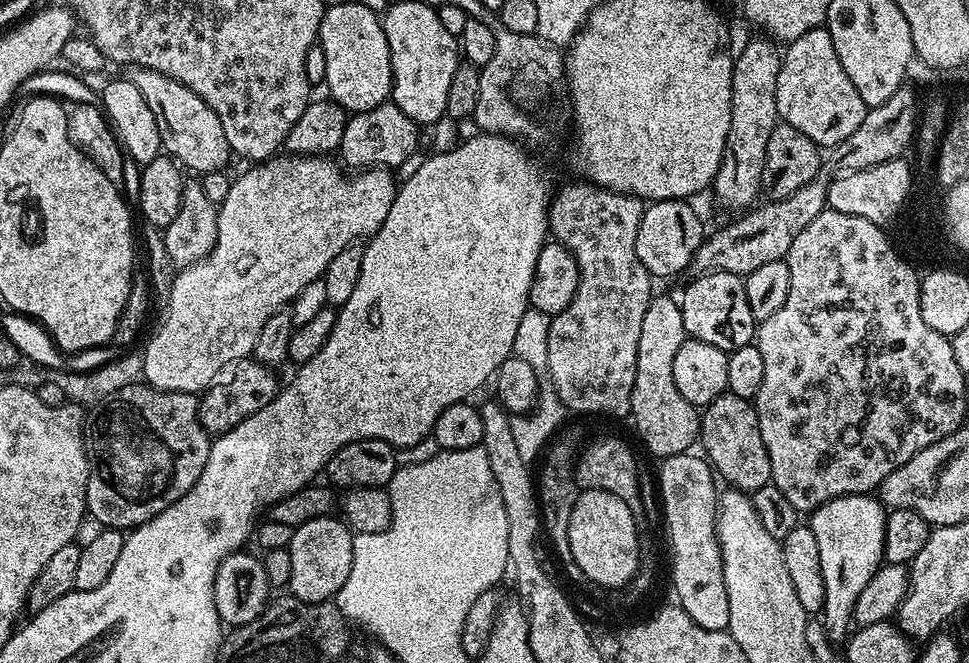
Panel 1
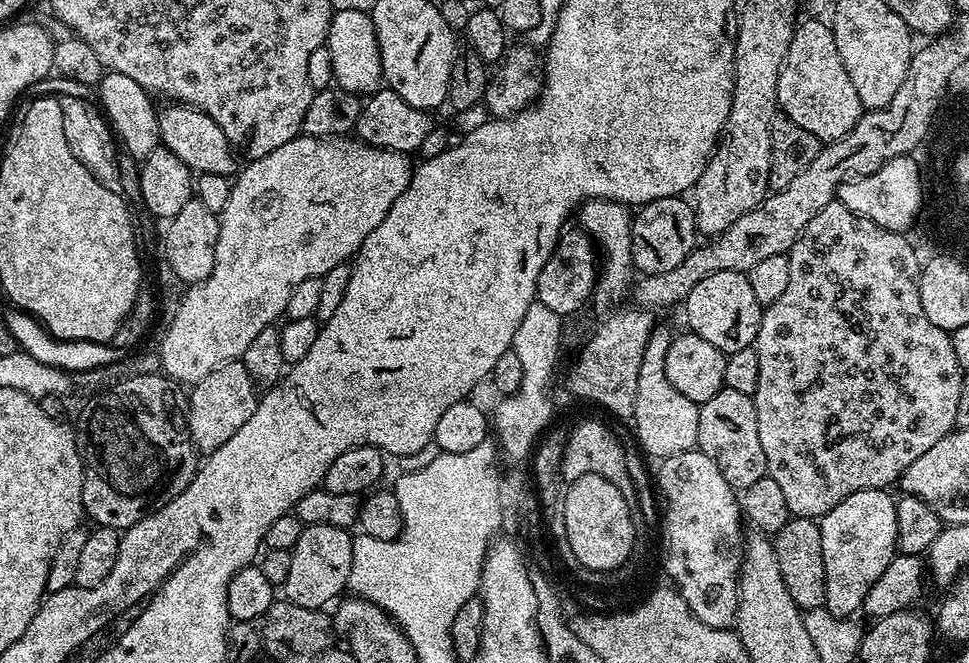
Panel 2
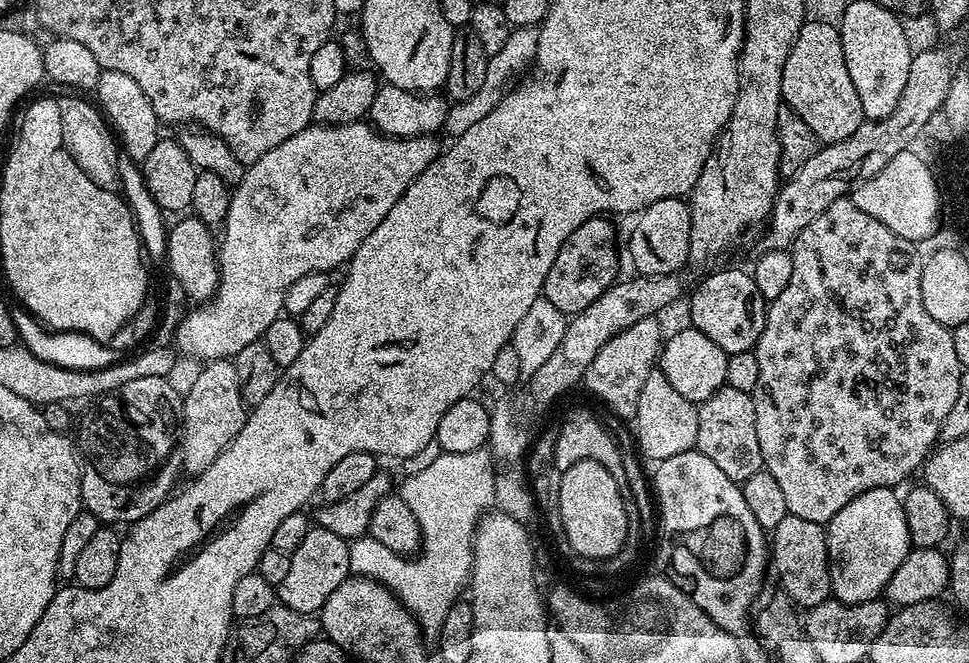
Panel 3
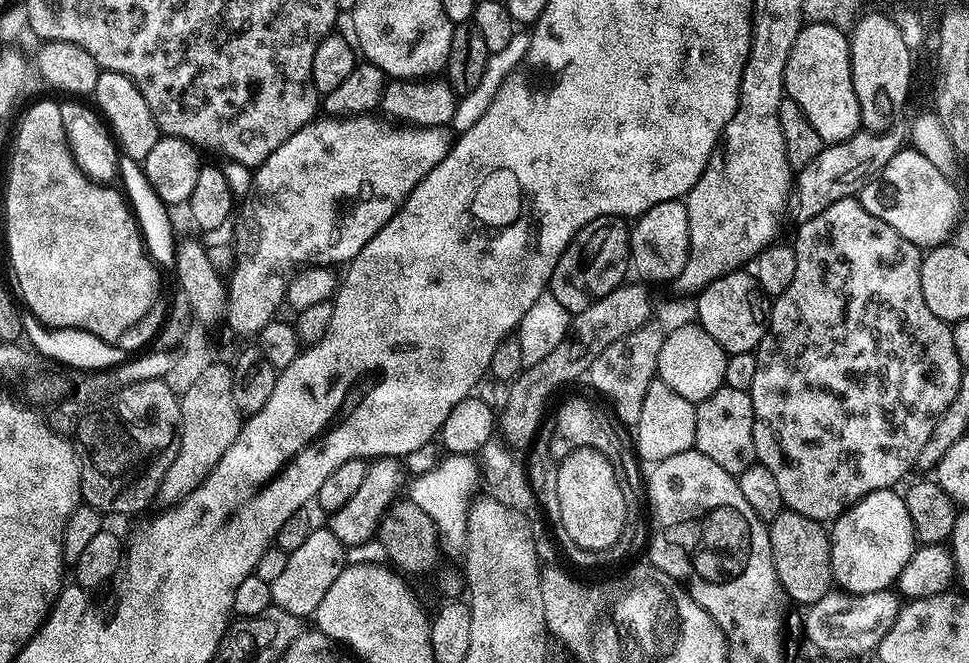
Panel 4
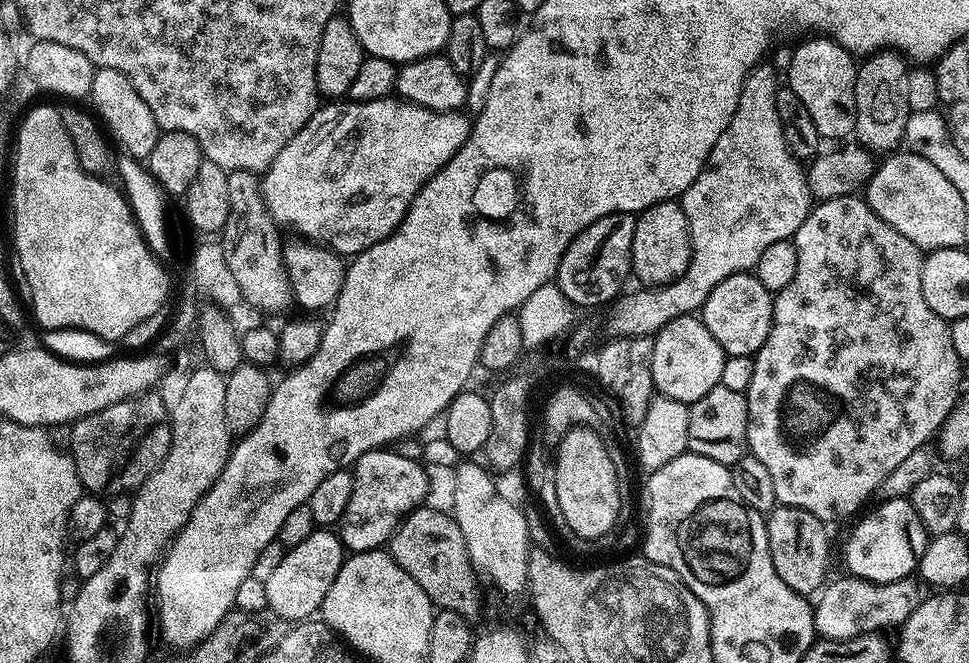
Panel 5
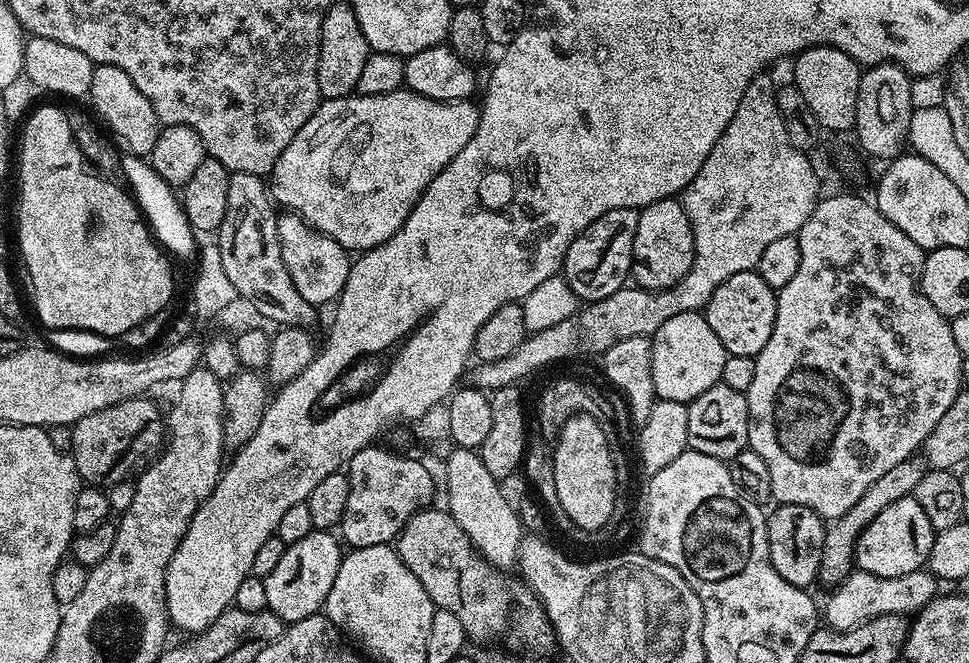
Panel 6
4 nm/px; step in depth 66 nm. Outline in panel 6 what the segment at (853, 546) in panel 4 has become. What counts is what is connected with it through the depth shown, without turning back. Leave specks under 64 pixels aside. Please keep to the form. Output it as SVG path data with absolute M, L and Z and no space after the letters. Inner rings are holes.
M915 495L899 498L862 530L855 549L855 567L882 578L898 578L898 574L919 572L928 563L936 534L936 529L930 526L930 518L926 518L922 506L918 506Z

